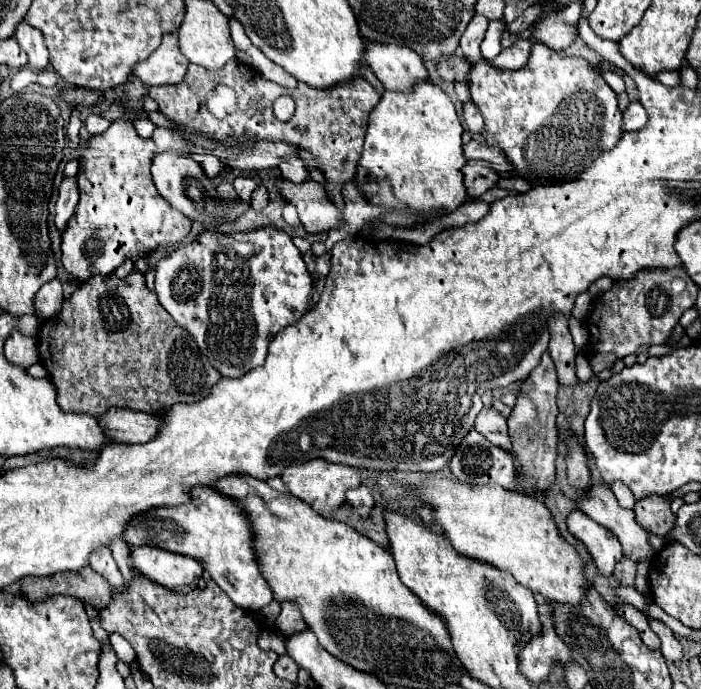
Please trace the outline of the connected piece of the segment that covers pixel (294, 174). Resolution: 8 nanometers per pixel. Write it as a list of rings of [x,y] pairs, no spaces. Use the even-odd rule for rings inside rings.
[[[295,155],[283,159],[283,163],[279,165],[279,173],[281,173],[283,179],[287,179],[287,181],[291,181],[295,185],[303,185],[303,183],[307,183],[311,179],[307,165]]]

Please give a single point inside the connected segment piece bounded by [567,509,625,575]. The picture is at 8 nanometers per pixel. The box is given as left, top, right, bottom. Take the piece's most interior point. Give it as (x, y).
(602, 544)

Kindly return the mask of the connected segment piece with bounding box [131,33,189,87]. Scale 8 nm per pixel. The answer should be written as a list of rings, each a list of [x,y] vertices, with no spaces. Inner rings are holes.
[[[165,33],[157,51],[149,59],[137,63],[131,75],[151,87],[153,85],[169,85],[169,83],[183,81],[187,65],[189,65],[189,61],[179,51],[177,35]]]

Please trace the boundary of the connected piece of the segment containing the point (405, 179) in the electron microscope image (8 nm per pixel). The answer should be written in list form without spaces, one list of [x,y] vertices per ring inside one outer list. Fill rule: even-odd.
[[[417,81],[411,91],[383,91],[379,105],[369,115],[369,127],[365,135],[365,149],[359,159],[367,179],[357,179],[361,191],[371,203],[381,203],[395,211],[411,209],[415,215],[433,211],[455,211],[465,203],[467,191],[463,185],[461,167],[465,157],[461,151],[461,121],[457,117],[453,101],[431,81]]]

